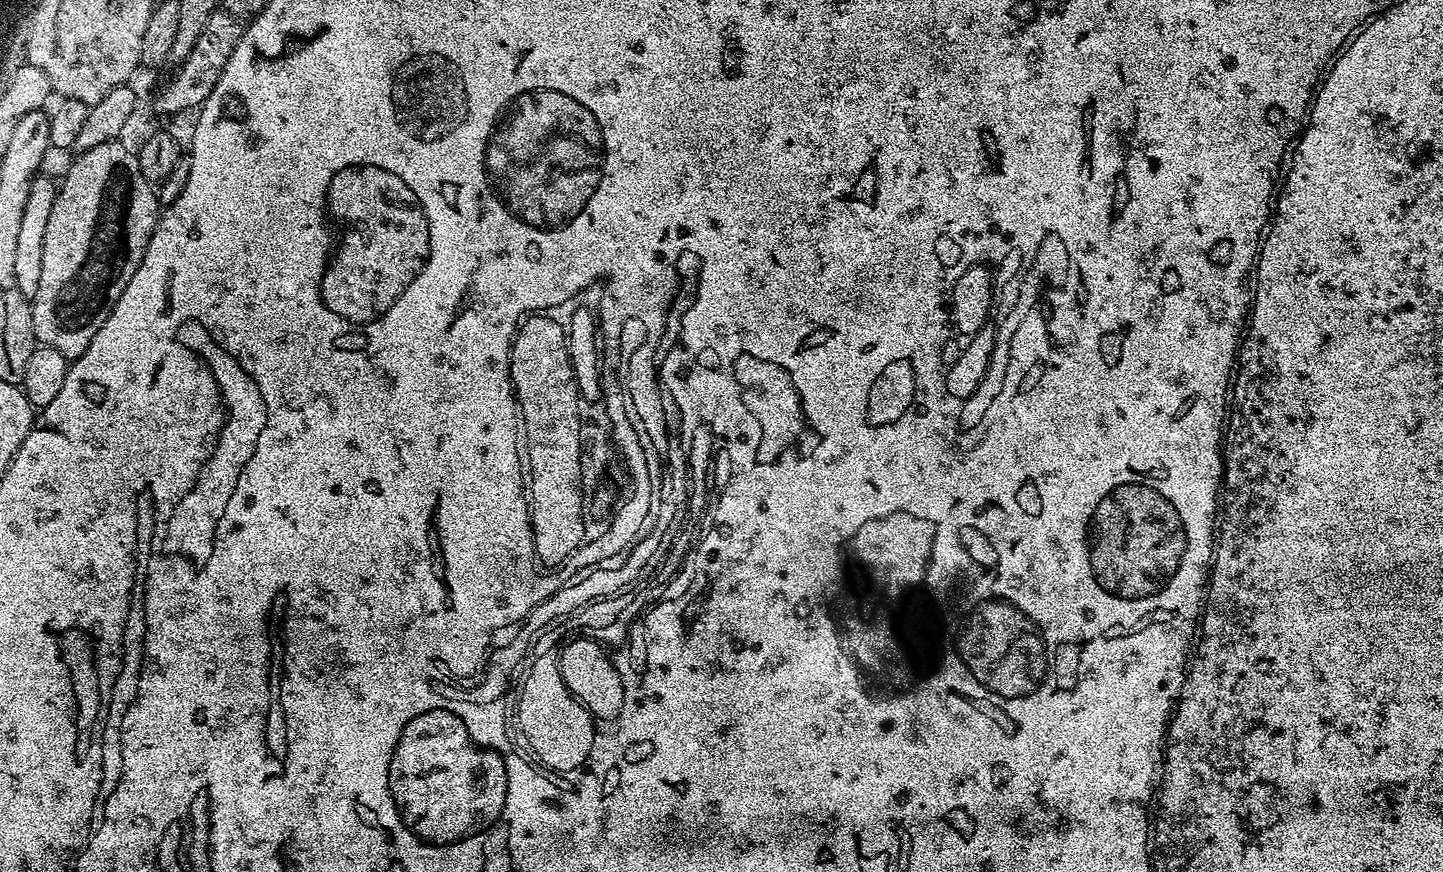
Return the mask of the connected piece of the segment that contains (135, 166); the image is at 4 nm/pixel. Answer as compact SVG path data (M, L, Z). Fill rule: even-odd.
M120 138L110 142L102 142L102 146L94 146L75 157L77 160L69 166L64 181L62 179L59 181L56 197L54 198L54 210L50 210L50 222L46 225L46 243L42 246L42 278L38 281L38 294L31 297L30 300L33 314L33 330L36 335L37 345L58 350L58 354L62 354L70 362L77 360L88 349L94 334L98 334L98 330L102 330L102 322L106 322L106 318L110 318L118 298L122 298L122 294L126 290L126 282L130 282L130 278L134 278L134 270L138 270L138 266L146 254L146 246L154 234L156 221L160 219L162 211L157 189L142 174L139 155L133 149L131 152L123 144L124 142Z

